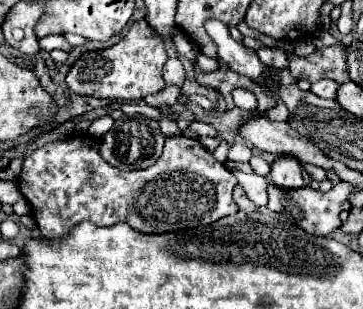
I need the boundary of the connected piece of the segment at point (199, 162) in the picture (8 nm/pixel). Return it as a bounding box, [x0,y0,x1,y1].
[17,135,239,239]

